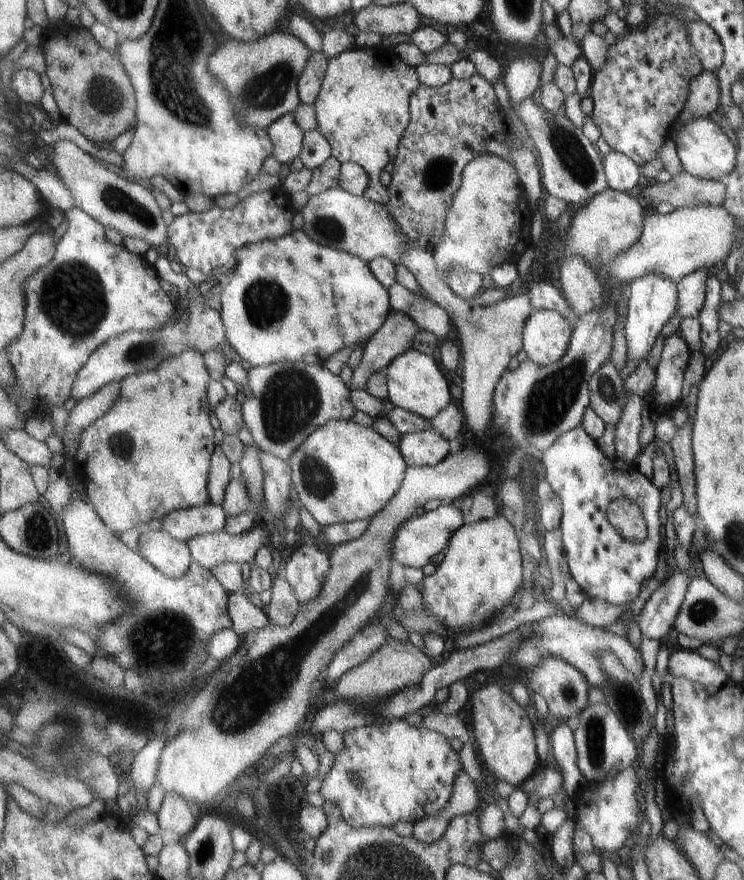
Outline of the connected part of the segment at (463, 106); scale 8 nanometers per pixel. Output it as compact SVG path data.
M476 74L469 80L454 78L446 85L431 88L421 85L412 94L410 100L412 120L404 132L397 156L393 160L394 168L391 182L388 186L389 207L400 226L400 230L414 245L419 245L425 251L435 252L444 239L449 211L452 210L456 192L463 184L465 167L478 156L486 152L488 139L518 138L518 126L507 117L503 110L500 96L493 85L483 76Z

